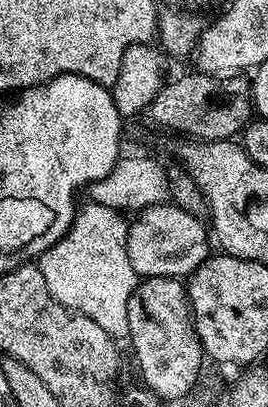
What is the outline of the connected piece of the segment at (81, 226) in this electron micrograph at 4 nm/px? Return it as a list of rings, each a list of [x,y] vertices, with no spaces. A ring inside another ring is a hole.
[[[88,201],[75,212],[68,233],[38,261],[48,291],[56,301],[73,311],[84,313],[110,336],[129,336],[127,305],[138,284],[138,276],[128,259],[129,222],[110,206]]]

